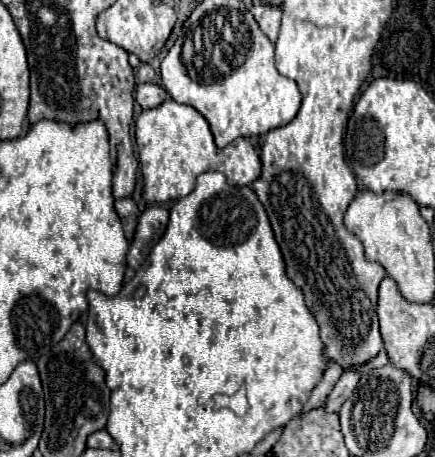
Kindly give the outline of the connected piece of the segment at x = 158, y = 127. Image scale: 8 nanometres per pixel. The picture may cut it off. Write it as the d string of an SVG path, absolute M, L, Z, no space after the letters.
M172 99L138 117L136 145L144 175L144 199L148 203L166 203L186 197L194 189L196 177L206 171L222 171L230 185L242 187L252 185L260 177L262 169L260 157L246 137L238 137L224 149L218 149L208 121L190 105L182 105Z

